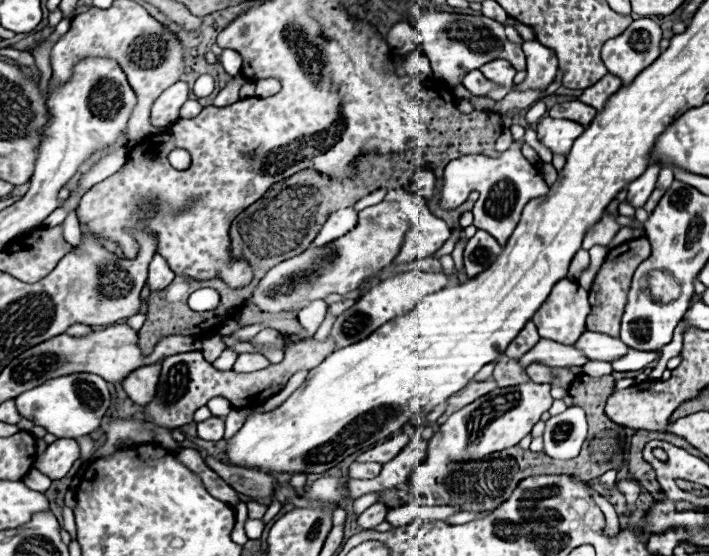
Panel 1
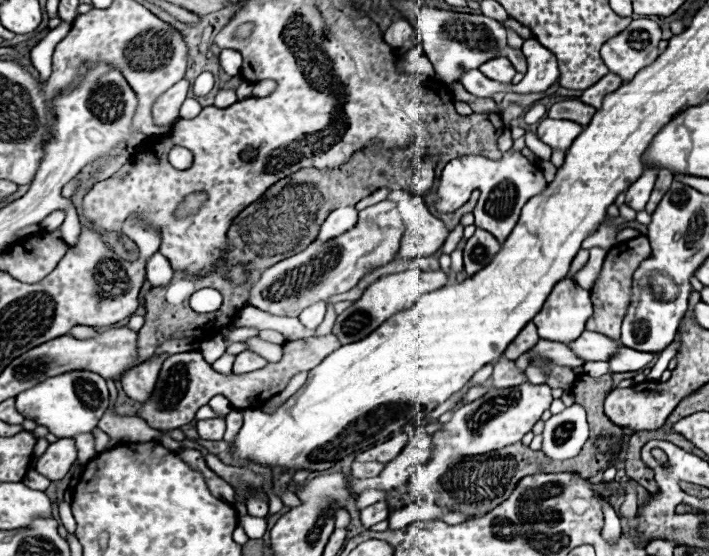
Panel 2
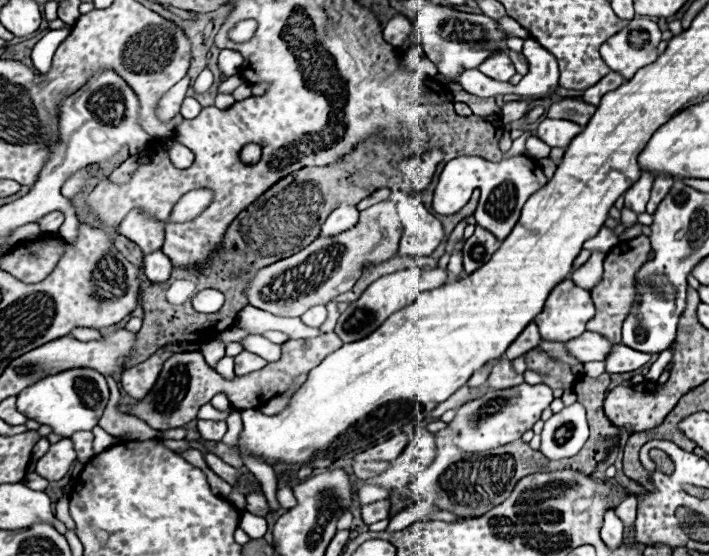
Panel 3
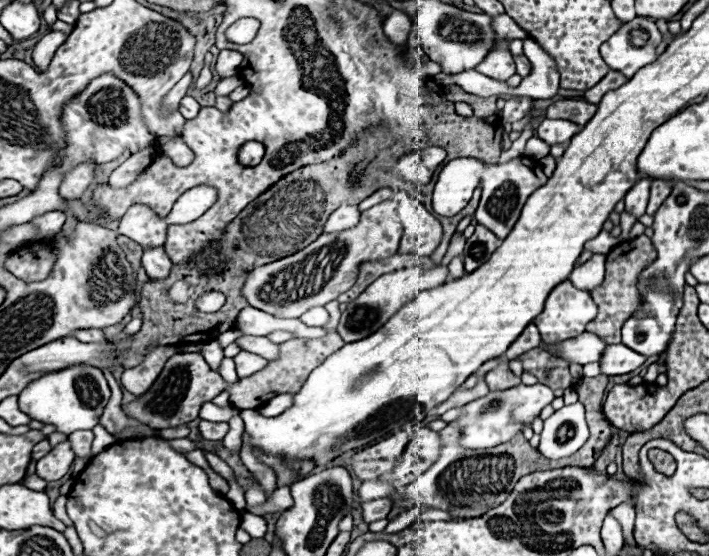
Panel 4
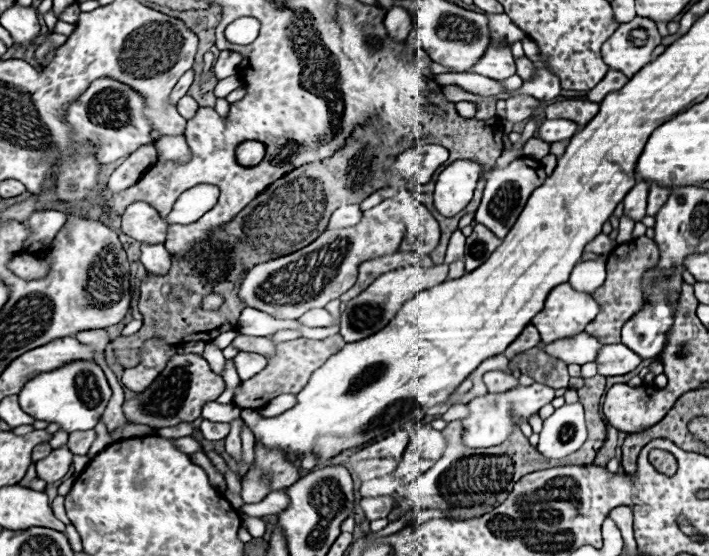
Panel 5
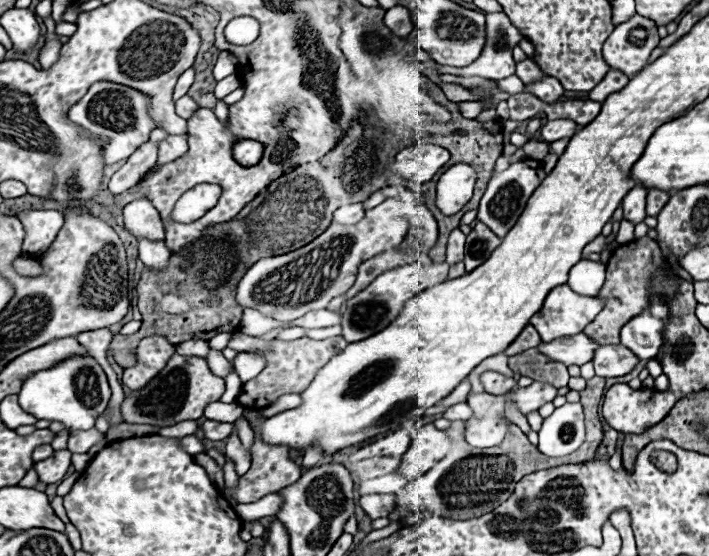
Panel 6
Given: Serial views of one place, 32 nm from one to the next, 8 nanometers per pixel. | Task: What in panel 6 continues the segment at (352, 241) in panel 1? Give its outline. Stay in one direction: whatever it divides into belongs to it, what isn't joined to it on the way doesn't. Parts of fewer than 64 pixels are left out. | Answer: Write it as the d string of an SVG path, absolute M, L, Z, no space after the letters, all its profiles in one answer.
M388 198L352 226L330 226L316 240L282 256L270 256L256 262L240 280L236 300L242 308L254 308L270 318L288 322L310 310L326 308L328 302L344 294L356 280L356 268L382 252L400 246L408 232L408 218L403 215L403 201Z

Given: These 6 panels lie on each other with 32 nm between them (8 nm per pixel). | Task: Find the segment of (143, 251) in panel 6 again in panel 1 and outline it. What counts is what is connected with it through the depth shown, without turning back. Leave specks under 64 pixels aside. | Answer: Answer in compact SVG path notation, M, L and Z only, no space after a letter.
M154 254L150 266L148 266L148 286L150 292L158 292L162 288L166 288L170 282L174 280L174 272L168 268L166 260L158 254Z

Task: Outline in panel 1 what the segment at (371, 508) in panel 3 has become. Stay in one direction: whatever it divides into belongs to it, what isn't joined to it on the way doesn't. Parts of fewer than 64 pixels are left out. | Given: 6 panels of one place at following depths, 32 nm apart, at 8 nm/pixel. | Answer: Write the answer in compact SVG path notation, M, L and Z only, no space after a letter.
M372 504L368 510L364 510L364 512L358 516L358 526L360 526L362 530L372 530L372 528L376 528L378 524L384 522L386 512L388 512L388 508L386 508L384 504Z

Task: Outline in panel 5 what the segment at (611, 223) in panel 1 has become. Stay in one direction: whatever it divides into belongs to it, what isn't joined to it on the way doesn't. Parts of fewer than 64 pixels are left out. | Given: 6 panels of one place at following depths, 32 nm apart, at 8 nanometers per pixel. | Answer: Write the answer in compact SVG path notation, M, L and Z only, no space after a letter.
M602 232L594 240L590 240L590 244L586 244L584 250L586 252L594 252L594 254L608 254L608 252L612 252L614 246L616 246L616 240Z

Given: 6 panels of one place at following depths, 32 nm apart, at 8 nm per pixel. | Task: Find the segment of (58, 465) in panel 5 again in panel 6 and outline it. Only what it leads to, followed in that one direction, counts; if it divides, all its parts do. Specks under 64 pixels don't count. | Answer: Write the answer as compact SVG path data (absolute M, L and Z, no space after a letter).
M56 450L52 456L48 456L46 460L40 460L34 464L36 472L38 472L38 478L46 484L52 484L52 482L58 482L64 478L64 474L68 472L70 468L70 460L72 454L68 450Z

